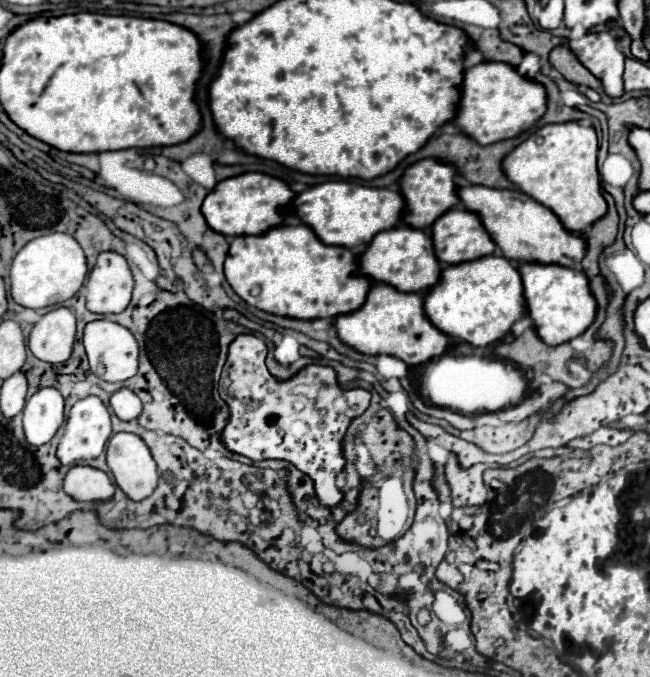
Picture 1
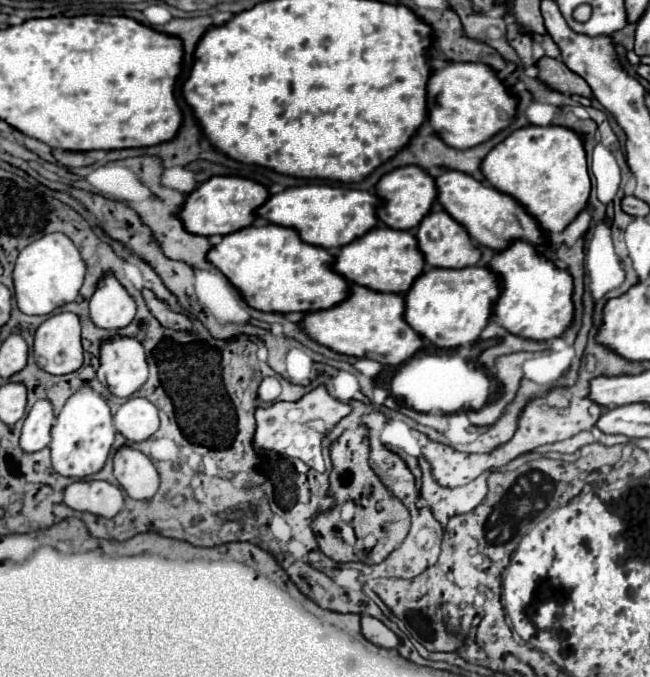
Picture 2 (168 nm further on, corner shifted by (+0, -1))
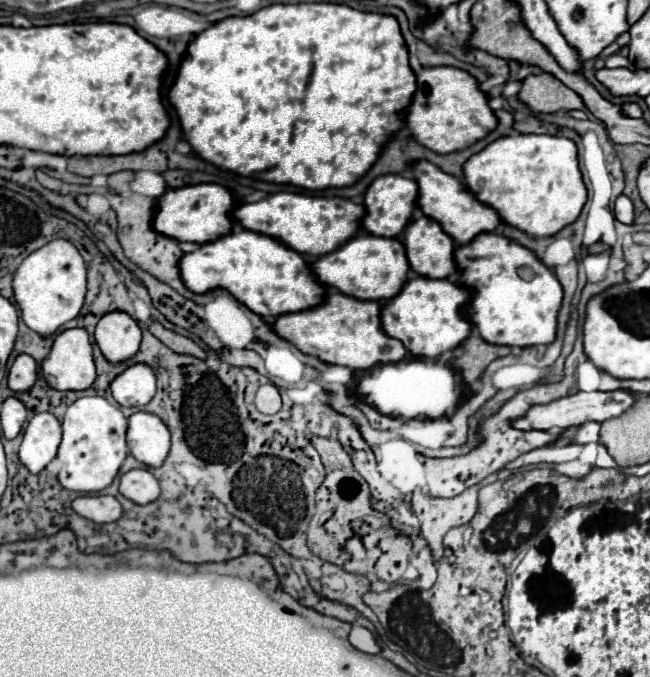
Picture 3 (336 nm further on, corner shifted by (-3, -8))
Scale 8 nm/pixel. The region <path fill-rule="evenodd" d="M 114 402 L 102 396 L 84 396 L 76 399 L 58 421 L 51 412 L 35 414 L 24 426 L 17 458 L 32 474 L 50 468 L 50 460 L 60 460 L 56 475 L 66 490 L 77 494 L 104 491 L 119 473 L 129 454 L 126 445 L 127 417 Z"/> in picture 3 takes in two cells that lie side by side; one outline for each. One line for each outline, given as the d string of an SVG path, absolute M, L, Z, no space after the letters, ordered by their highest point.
M84 396L76 399L61 419L61 441L56 462L60 460L60 472L56 475L66 490L77 494L104 491L119 473L129 454L126 445L127 417L114 402L102 396Z
M51 412L35 414L30 419L30 422L27 421L25 424L21 436L17 458L28 468L28 471L32 472L32 474L39 474L41 470L50 468L51 465L48 465L48 462L50 460L54 462L61 441L61 421L58 421Z

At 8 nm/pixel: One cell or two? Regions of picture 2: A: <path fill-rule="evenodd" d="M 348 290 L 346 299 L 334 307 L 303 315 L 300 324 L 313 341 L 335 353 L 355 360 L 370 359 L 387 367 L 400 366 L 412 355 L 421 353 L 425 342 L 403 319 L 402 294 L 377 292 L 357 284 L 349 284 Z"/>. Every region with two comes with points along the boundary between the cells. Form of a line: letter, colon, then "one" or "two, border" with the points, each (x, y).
A: one

